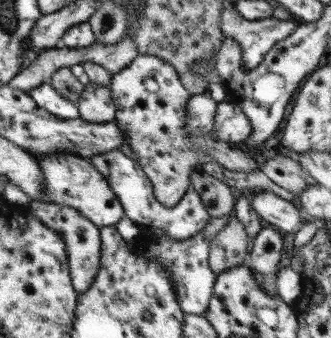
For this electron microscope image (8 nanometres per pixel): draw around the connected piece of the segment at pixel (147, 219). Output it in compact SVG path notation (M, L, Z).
M120 150L108 151L108 154L96 155L91 159L91 163L108 179L108 185L116 193L117 200L124 210L125 216L132 219L147 234L154 237L166 235L168 239L188 239L188 237L202 231L210 222L210 214L205 210L198 192L188 186L183 200L176 206L165 209L165 207L155 198L151 180L146 176L146 172L134 159L124 155Z

